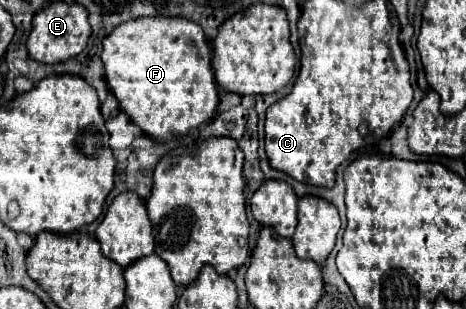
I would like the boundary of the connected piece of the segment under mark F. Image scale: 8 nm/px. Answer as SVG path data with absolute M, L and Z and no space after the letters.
M136 18L134 22L122 22L122 26L116 26L112 34L106 36L106 42L102 42L102 62L108 88L130 120L140 126L146 136L158 142L184 136L216 116L218 88L210 60L210 46L202 28L186 18Z

